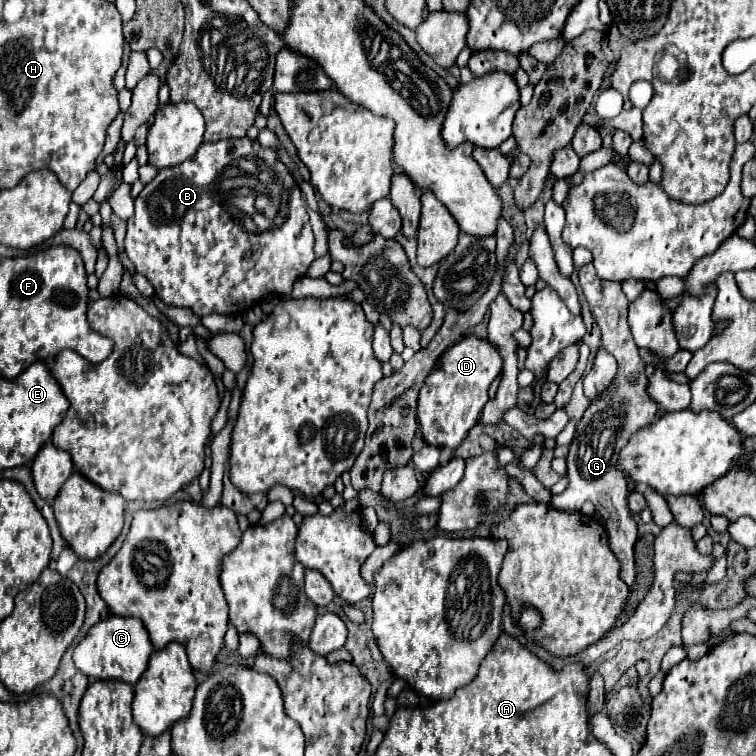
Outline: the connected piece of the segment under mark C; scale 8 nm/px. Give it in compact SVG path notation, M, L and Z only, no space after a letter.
M110 615L102 619L102 623L94 625L86 633L86 637L74 647L74 663L82 673L86 673L92 679L112 679L134 685L146 671L152 651L154 647L140 619Z

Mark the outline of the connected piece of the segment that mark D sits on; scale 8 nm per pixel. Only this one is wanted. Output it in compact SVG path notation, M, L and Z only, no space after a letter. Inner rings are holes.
M466 335L442 353L418 397L418 423L428 445L440 449L456 449L468 431L478 423L484 405L488 403L488 389L502 373L502 355L488 339Z

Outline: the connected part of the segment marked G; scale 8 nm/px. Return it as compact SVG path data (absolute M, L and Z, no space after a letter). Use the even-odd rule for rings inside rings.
M586 265L578 271L580 289L590 305L592 317L602 331L602 349L606 349L618 363L618 373L614 377L612 389L598 399L598 403L590 403L584 417L580 419L574 441L570 445L570 453L566 459L568 469L568 487L564 493L550 499L550 505L558 511L580 511L584 501L592 501L596 511L604 517L604 527L610 539L610 549L618 557L622 571L620 577L628 587L634 583L634 543L636 543L636 521L628 509L628 477L622 469L618 469L618 457L622 447L630 441L630 437L650 427L656 419L658 405L648 395L648 377L642 367L642 359L638 359L638 347L632 341L628 331L628 299L618 283L604 283L596 277L594 267Z

